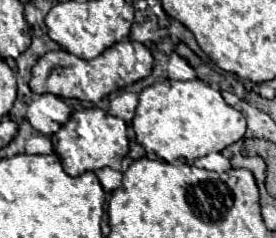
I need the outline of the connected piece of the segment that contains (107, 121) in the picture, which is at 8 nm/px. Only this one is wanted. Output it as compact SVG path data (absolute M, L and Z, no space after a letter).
M83 109L73 111L71 121L55 133L57 145L55 153L63 163L65 173L77 177L85 171L97 171L103 167L111 167L115 171L121 171L121 161L129 153L129 137L127 137L127 125L123 119L113 117L101 109Z

